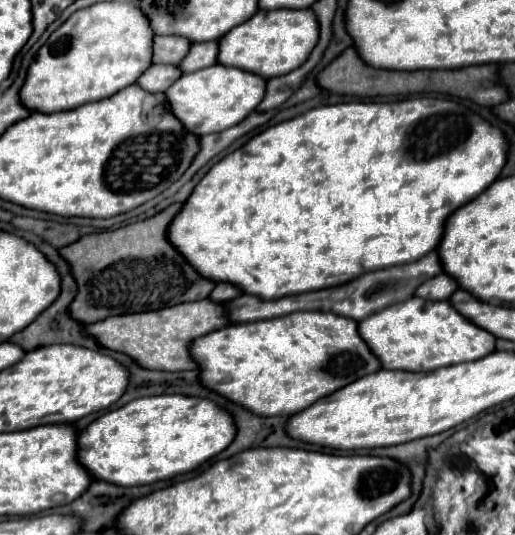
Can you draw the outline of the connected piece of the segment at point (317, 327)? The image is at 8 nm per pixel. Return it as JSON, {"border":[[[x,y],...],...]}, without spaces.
{"border":[[[298,311],[276,319],[264,319],[254,323],[234,323],[222,327],[206,337],[198,337],[192,343],[192,355],[202,367],[202,383],[234,403],[244,405],[256,415],[296,415],[318,399],[350,385],[352,381],[376,373],[382,365],[370,351],[366,341],[358,333],[358,323],[348,317],[340,317],[324,311]]]}

